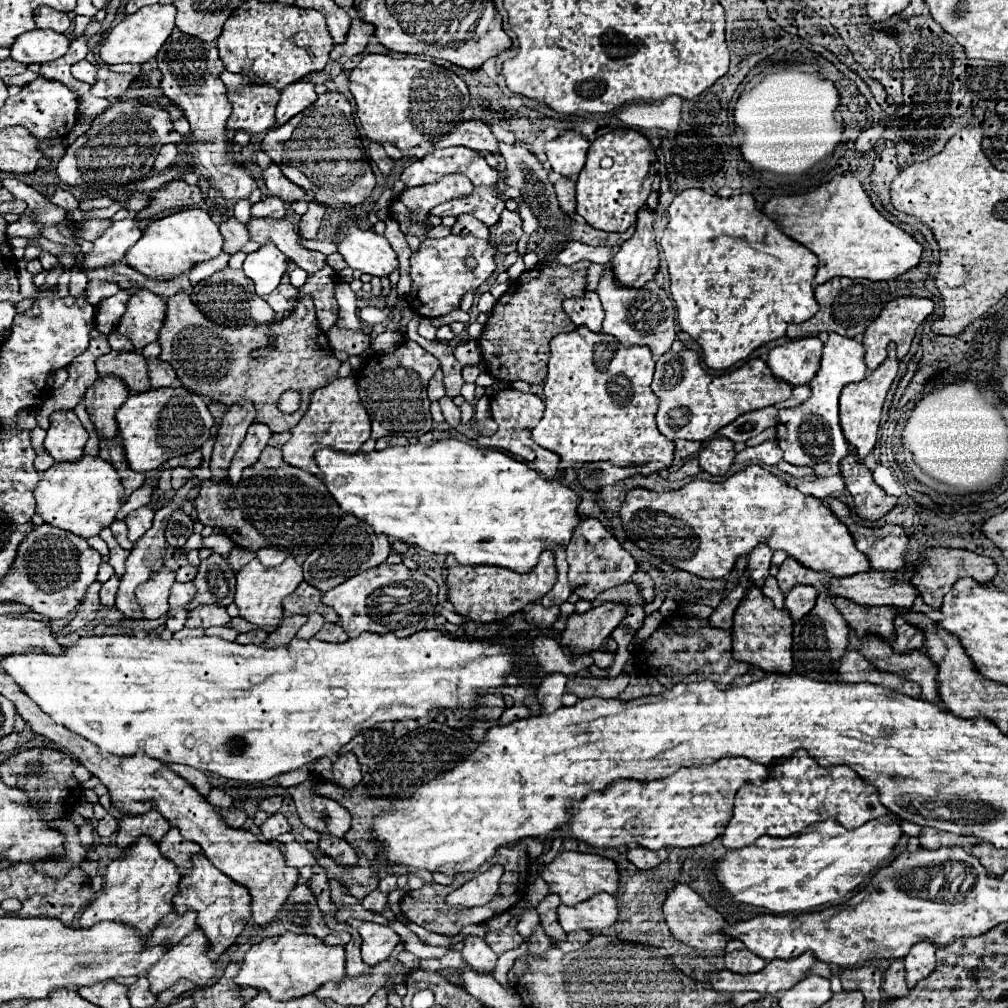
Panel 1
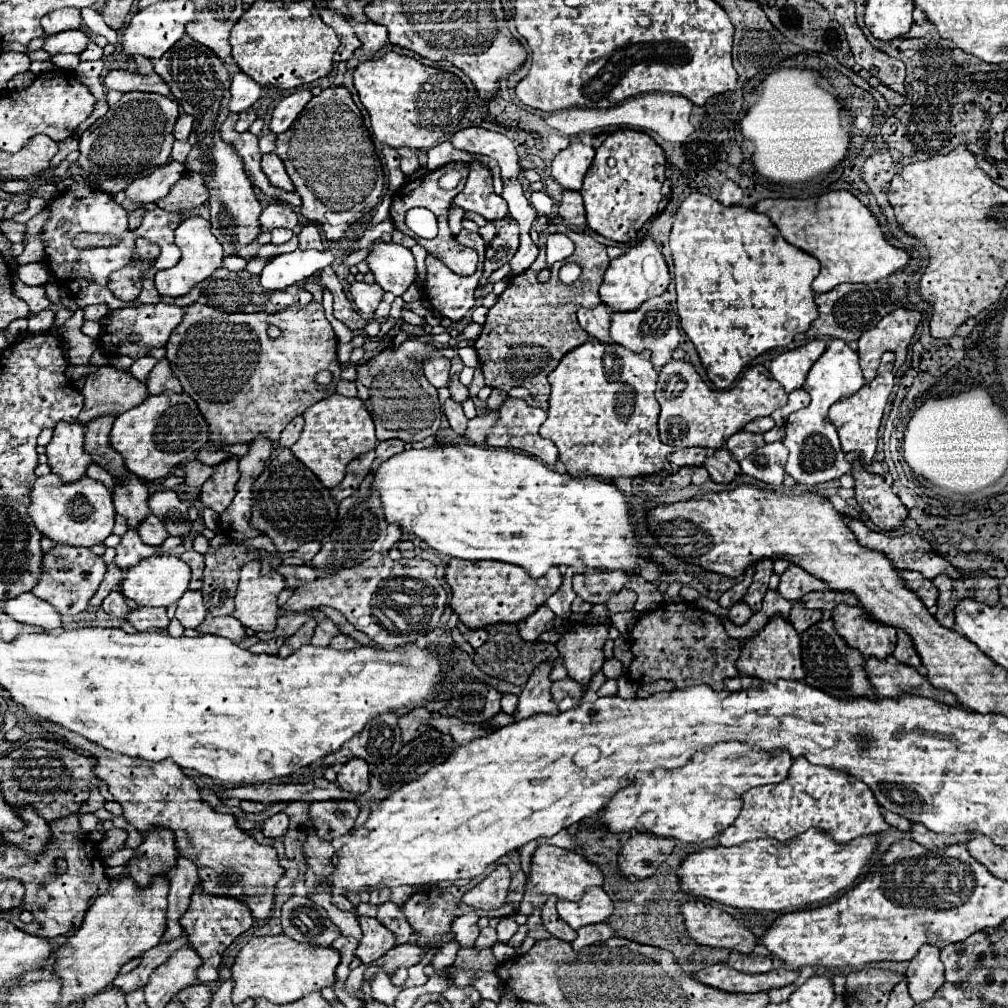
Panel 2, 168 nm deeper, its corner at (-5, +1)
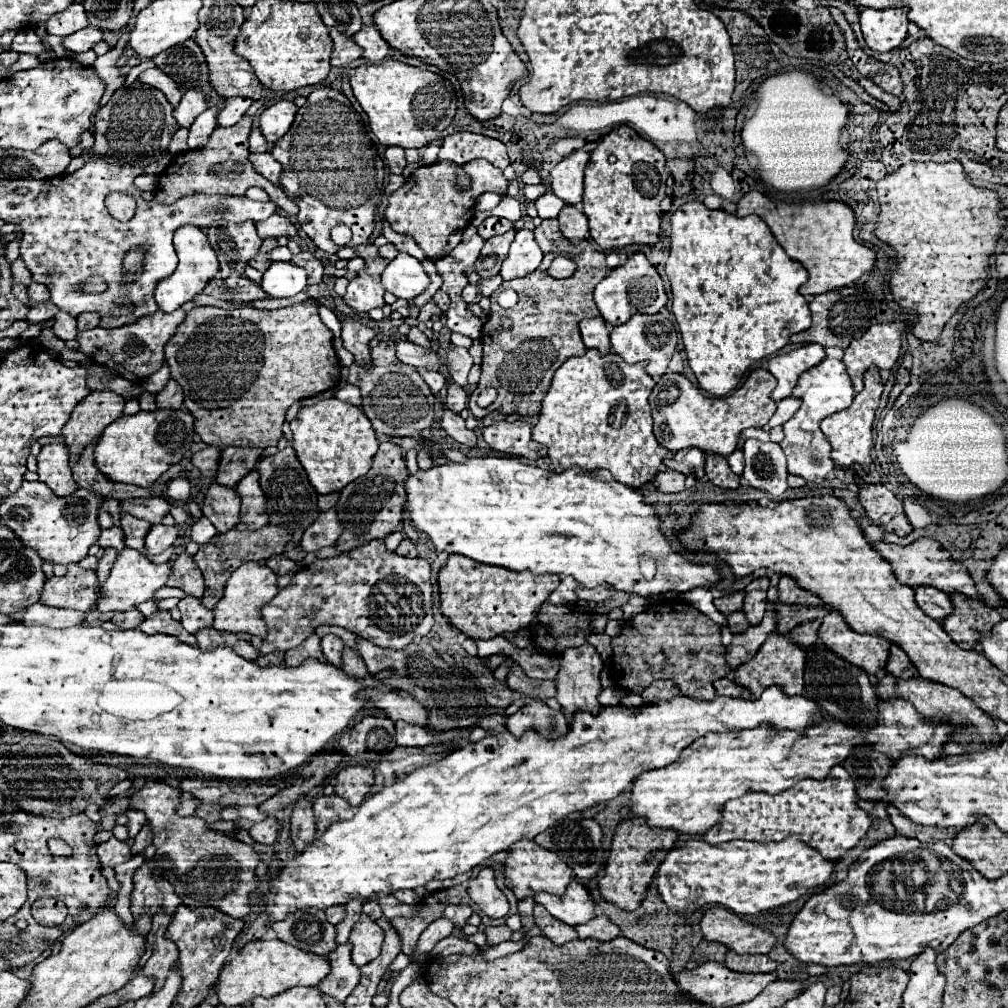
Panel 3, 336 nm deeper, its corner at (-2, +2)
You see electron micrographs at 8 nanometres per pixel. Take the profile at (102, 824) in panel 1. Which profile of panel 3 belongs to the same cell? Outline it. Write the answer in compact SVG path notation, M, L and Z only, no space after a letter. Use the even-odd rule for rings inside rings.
M110 837L108 841L100 843L96 847L98 851L98 857L100 857L100 863L102 867L114 867L118 863L124 863L132 857L132 851L130 851L130 845L126 841L120 841L116 837Z

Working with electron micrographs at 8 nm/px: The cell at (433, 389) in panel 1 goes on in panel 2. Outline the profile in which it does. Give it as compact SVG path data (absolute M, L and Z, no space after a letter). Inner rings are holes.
M435 350L433 354L429 354L429 358L423 360L423 372L425 372L425 378L435 386L435 388L441 388L441 386L447 386L449 382L449 360L439 352Z

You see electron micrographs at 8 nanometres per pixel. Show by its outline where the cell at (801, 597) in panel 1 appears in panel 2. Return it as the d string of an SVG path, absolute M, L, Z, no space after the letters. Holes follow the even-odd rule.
M799 602L793 604L791 614L789 614L789 622L793 624L793 628L797 632L805 632L813 624L817 624L821 618L823 618L823 612L819 612L819 610L807 610Z

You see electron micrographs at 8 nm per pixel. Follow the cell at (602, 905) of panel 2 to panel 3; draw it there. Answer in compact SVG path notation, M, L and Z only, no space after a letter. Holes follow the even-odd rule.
M572 881L562 897L550 895L550 893L538 893L534 899L536 899L536 903L544 905L546 911L550 911L556 919L560 919L562 923L572 925L572 927L586 923L594 917L596 903L592 899L590 891L578 881Z

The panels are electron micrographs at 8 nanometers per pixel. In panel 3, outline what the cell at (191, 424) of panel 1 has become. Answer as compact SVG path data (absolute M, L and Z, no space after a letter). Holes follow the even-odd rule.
M188 409L138 411L136 415L122 415L104 429L94 449L94 461L96 467L112 481L150 487L192 449L192 443L194 417L188 413Z

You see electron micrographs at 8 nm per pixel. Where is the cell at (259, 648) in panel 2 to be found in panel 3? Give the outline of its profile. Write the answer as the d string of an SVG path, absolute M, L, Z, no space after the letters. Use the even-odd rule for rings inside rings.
M276 651L276 653L268 653L268 655L258 655L256 663L258 665L282 665L284 661L284 653Z

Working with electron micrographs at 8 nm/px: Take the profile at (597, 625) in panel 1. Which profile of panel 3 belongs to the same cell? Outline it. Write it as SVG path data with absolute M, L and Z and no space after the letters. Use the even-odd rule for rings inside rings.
M584 643L580 647L568 647L562 657L560 657L560 671L556 677L556 689L558 689L558 703L562 705L566 717L570 719L576 711L588 711L588 713L598 713L600 703L598 703L598 693L602 691L600 685L600 671L602 671L602 659L596 651L594 645Z

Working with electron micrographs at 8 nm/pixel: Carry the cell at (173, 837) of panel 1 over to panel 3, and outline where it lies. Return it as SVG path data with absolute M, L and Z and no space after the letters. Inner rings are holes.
M160 909L156 915L154 915L154 921L152 921L152 931L148 933L148 943L152 947L152 957L146 961L142 973L148 975L148 977L154 977L156 979L156 987L154 989L160 989L166 975L168 975L168 969L176 963L178 959L178 947L174 945L174 941L166 939L166 927L168 923L172 921L172 915L168 915L164 909Z

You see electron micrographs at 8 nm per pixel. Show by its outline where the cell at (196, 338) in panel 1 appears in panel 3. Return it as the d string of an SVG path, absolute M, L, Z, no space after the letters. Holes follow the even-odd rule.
M306 299L302 303L282 309L254 309L240 307L234 311L220 307L194 307L178 331L164 347L164 357L172 379L184 389L184 407L196 419L196 433L204 443L214 447L270 447L278 445L286 411L292 403L314 397L338 383L340 361L332 349L332 331L318 317L318 301Z

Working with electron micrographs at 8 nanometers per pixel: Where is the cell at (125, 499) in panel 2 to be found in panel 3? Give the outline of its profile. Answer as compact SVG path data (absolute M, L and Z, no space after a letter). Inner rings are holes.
M122 513L120 515L120 527L124 529L124 535L126 535L126 545L132 547L132 549L138 549L140 553L146 555L146 549L144 549L144 537L150 529L150 523L148 521L140 521L136 517L130 517L128 513Z

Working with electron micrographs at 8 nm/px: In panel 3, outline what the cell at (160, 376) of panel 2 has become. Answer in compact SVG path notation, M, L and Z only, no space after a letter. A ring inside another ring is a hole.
M170 379L170 381L164 385L164 389L156 393L156 405L158 405L158 407L164 407L164 409L168 409L168 407L172 407L172 409L182 407L182 399L184 399L182 387L180 387L174 379Z

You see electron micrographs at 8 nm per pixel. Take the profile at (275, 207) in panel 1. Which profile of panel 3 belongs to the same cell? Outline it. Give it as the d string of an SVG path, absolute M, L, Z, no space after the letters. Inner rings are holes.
M276 211L274 215L270 215L268 219L264 221L258 221L256 223L256 229L258 229L258 235L260 239L266 239L266 237L280 237L280 235L286 235L286 237L294 237L298 231L296 231L296 225L290 223L290 219Z

